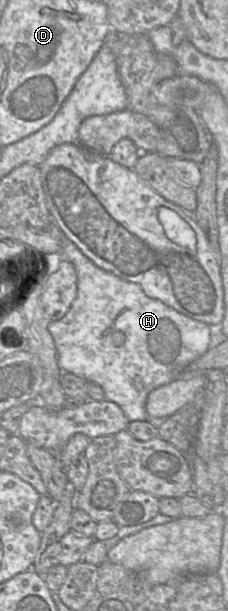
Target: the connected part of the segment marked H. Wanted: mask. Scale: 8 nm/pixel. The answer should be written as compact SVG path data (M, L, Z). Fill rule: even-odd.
M52 215L51 224L41 230L48 231L57 240L62 257L74 265L77 273L77 295L70 309L64 317L51 321L48 326L60 369L98 384L104 391L105 400L116 403L129 422L147 421L158 429L167 418L148 415L145 409L148 394L176 379L210 348L211 327L177 312L160 300L147 297L139 284L123 280L96 266L58 228Z

